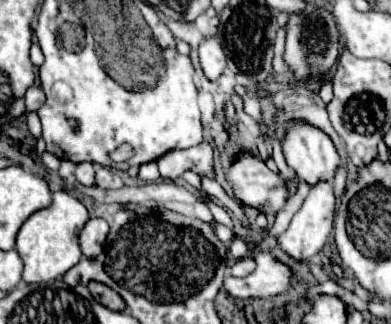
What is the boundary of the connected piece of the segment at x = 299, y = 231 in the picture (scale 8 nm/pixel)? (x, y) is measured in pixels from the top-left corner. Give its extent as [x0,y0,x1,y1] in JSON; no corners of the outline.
[277,181,335,259]

